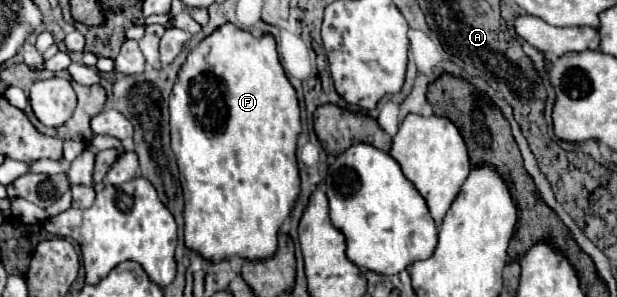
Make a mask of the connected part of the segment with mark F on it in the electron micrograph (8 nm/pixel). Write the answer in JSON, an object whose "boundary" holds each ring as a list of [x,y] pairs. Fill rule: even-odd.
{"boundary":[[[226,22],[198,42],[182,64],[170,94],[170,132],[184,192],[186,248],[198,250],[212,262],[234,254],[240,258],[270,258],[276,252],[278,230],[300,192],[296,162],[300,106],[280,64],[274,36],[256,38],[248,30]]]}

